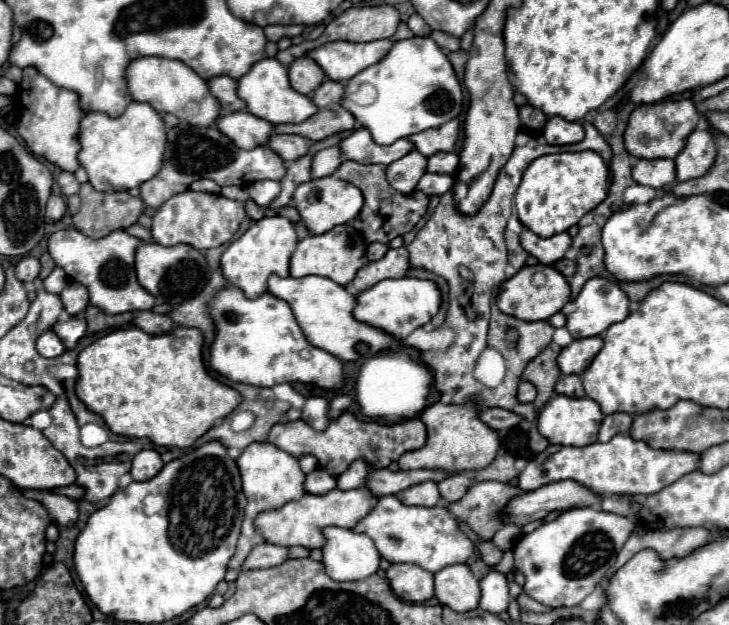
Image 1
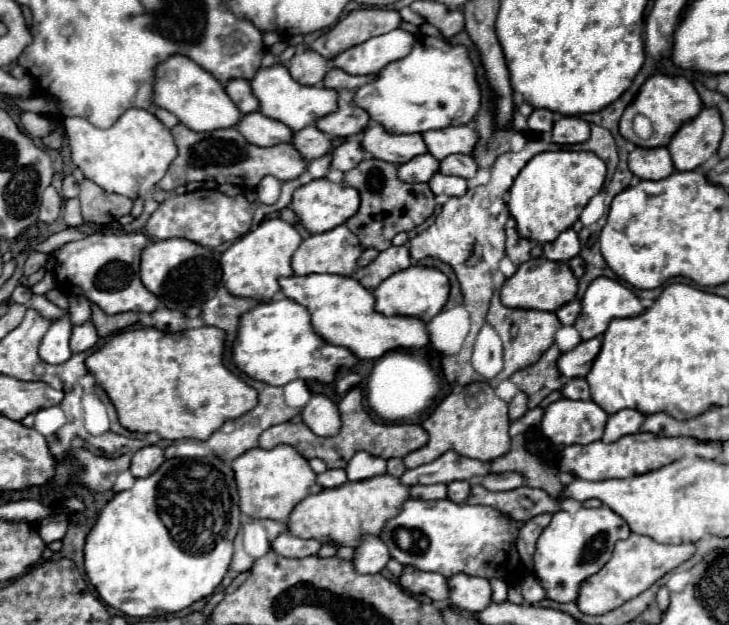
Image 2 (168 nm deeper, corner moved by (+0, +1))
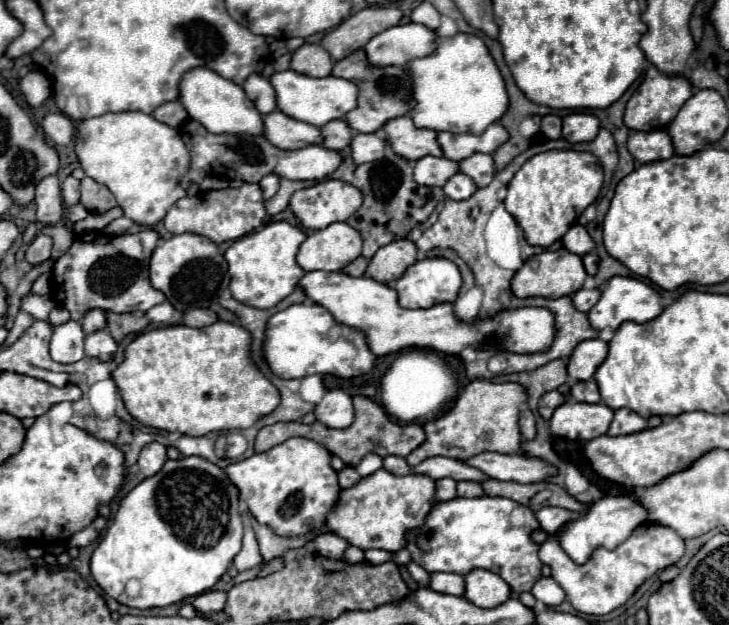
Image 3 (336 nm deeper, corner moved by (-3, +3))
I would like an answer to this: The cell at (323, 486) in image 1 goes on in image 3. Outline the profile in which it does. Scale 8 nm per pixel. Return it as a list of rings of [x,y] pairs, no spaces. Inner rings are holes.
[[[345,466],[345,470],[339,470],[337,476],[339,476],[339,486],[341,486],[341,488],[351,488],[351,486],[355,486],[355,484],[359,482],[359,478],[361,478],[361,476],[355,472],[355,468],[351,468],[351,466]]]

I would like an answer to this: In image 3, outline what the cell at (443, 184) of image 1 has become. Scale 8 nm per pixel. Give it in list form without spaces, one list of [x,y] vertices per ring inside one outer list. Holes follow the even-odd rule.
[[[457,172],[453,178],[449,178],[449,182],[445,182],[443,192],[451,198],[451,200],[465,200],[469,198],[473,192],[477,190],[477,186],[473,184],[473,180],[461,172]]]

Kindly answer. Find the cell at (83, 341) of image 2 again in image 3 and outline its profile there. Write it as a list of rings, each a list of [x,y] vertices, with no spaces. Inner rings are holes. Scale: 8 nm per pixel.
[[[95,330],[93,334],[85,336],[85,354],[87,356],[109,360],[115,350],[117,350],[117,342],[109,336],[107,330]]]

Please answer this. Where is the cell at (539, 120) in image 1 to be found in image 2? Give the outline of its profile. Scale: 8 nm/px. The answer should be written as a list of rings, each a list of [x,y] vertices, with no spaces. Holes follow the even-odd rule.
[[[534,110],[528,118],[528,126],[534,132],[550,132],[554,126],[554,114],[550,110]]]

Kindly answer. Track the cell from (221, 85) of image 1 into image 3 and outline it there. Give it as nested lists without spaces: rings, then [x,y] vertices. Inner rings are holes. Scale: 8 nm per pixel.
[[[251,74],[243,86],[241,86],[247,94],[247,98],[255,104],[255,108],[261,112],[261,114],[269,114],[277,108],[275,104],[275,90],[271,86],[271,82],[259,74]]]

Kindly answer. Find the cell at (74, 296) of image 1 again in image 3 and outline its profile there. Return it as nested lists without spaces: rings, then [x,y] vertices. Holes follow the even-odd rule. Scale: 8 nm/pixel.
[[[87,310],[81,320],[81,326],[87,334],[105,328],[105,312],[103,310]]]

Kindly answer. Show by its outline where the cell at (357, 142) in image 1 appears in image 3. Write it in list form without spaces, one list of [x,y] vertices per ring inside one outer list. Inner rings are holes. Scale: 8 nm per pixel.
[[[409,116],[389,120],[383,126],[383,132],[391,150],[405,160],[419,160],[427,154],[443,156],[437,144],[437,132],[413,128],[413,122]]]

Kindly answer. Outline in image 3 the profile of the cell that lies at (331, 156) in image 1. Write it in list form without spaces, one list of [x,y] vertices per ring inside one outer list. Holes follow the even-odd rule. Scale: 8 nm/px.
[[[379,132],[373,134],[355,134],[351,140],[351,158],[355,164],[365,164],[373,160],[381,160],[385,156],[385,136]]]

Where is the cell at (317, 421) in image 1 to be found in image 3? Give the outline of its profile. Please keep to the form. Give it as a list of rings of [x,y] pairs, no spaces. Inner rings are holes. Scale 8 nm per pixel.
[[[339,388],[327,392],[321,398],[321,402],[315,406],[315,416],[321,424],[325,424],[329,428],[337,428],[337,430],[349,428],[353,422],[351,396]]]

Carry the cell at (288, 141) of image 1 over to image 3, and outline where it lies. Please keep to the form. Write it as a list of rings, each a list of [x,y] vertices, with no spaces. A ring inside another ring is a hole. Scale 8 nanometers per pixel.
[[[331,120],[321,128],[321,136],[323,136],[323,142],[321,142],[323,148],[339,152],[345,146],[349,146],[353,132],[345,120]]]

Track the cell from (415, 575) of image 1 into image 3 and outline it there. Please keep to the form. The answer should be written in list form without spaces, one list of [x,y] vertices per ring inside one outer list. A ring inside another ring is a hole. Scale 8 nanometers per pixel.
[[[433,572],[429,578],[429,588],[441,594],[453,594],[463,596],[465,592],[465,580],[459,574],[447,574],[447,572]]]

